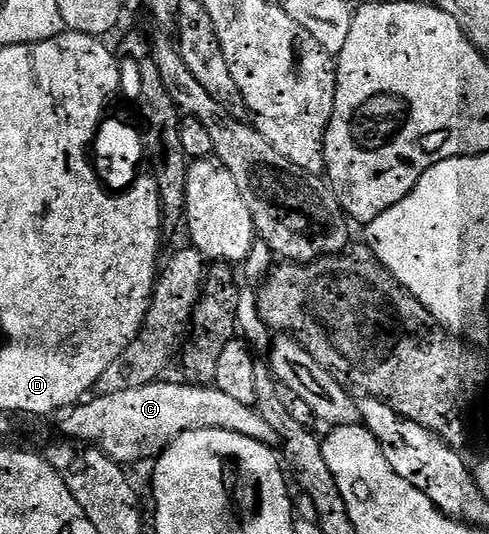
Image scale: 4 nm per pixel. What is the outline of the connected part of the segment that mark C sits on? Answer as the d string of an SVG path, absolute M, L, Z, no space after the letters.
M161 378L155 384L138 386L134 390L118 390L118 394L93 395L85 399L63 413L64 421L60 424L63 435L81 445L92 445L123 466L159 457L175 436L195 428L230 430L269 446L277 443L270 422L266 422L253 405L237 402L214 386L175 384L168 379Z

